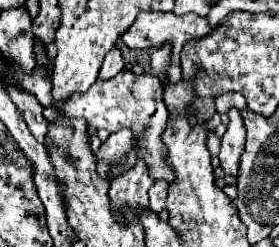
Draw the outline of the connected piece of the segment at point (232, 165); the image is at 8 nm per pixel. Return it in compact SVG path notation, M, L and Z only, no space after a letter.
M231 107L227 111L229 123L227 123L227 131L221 137L221 151L219 151L219 161L225 173L229 175L237 175L239 169L239 157L241 157L241 149L245 145L245 125L243 125L243 117L239 113L239 109Z

